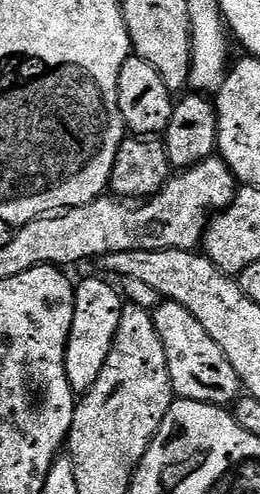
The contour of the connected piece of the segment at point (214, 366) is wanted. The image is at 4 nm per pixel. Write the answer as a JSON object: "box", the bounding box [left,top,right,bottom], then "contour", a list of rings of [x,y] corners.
{"box":[152,300,243,408],"contour":[[[169,300],[159,301],[152,313],[160,344],[164,344],[164,356],[175,395],[223,408],[237,402],[243,393],[243,384],[228,356],[224,356],[220,344],[216,344],[216,340],[204,332],[204,324],[200,324],[200,320],[196,320],[188,308]]]}

